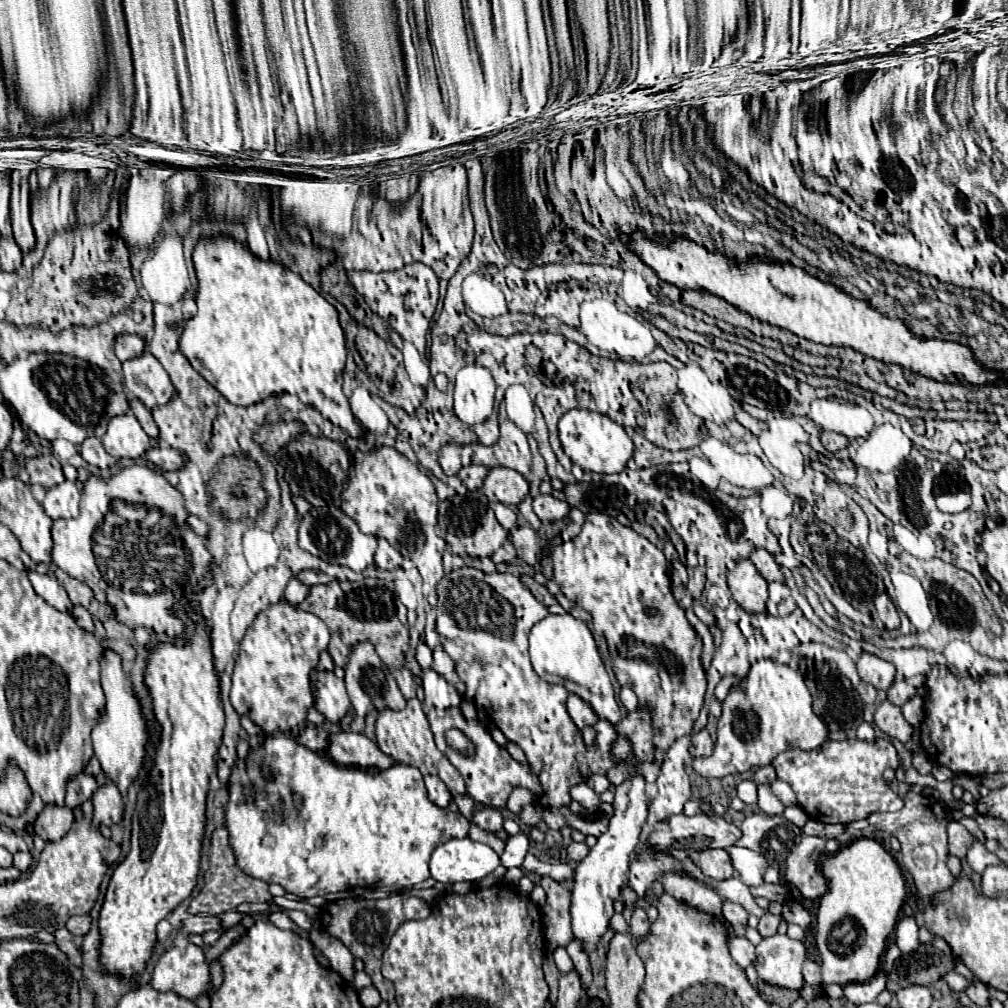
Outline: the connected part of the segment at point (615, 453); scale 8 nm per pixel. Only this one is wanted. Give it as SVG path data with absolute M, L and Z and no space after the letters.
M570 409L568 413L564 413L558 421L558 437L564 453L584 471L622 473L634 453L634 443L626 435L622 425L614 423L602 413L592 413L588 409Z

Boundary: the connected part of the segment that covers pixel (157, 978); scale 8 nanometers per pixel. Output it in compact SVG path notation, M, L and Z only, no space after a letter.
M192 943L184 949L170 947L156 963L150 985L160 991L174 991L190 1001L210 993L212 981L204 949Z

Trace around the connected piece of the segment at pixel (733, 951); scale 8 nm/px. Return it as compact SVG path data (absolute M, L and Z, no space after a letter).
M740 935L730 937L728 945L730 945L730 955L734 957L734 961L736 961L740 967L746 969L748 963L754 961L754 957L756 957L756 953L754 953L754 945L752 945L746 937L740 937Z

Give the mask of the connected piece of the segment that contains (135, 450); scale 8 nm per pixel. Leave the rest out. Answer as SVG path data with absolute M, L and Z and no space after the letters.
M132 411L110 421L102 443L116 459L138 459L150 449L150 437L144 433Z

